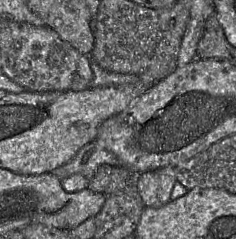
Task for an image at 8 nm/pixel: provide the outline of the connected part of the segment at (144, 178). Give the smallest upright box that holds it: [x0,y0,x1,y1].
[135,167,175,207]

